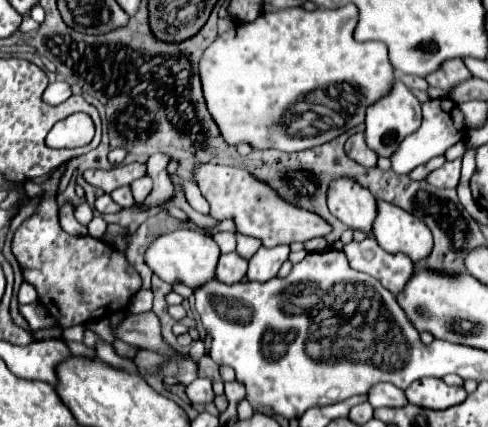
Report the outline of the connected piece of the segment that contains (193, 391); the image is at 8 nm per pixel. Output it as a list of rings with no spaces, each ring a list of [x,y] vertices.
[[[197,378],[187,386],[187,396],[193,404],[211,404],[215,400],[215,394],[211,390],[211,382]]]

